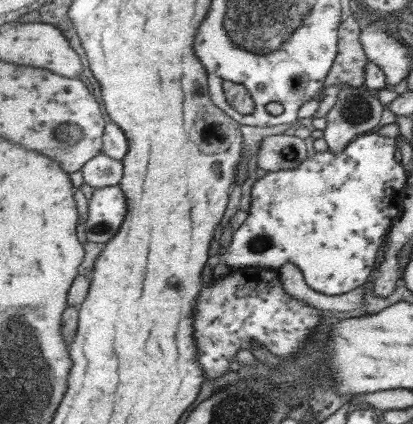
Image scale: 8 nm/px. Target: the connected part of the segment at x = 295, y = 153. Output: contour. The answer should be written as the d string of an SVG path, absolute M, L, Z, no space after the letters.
M276 134L264 138L258 150L257 165L260 173L296 169L308 159L308 146L302 138Z

